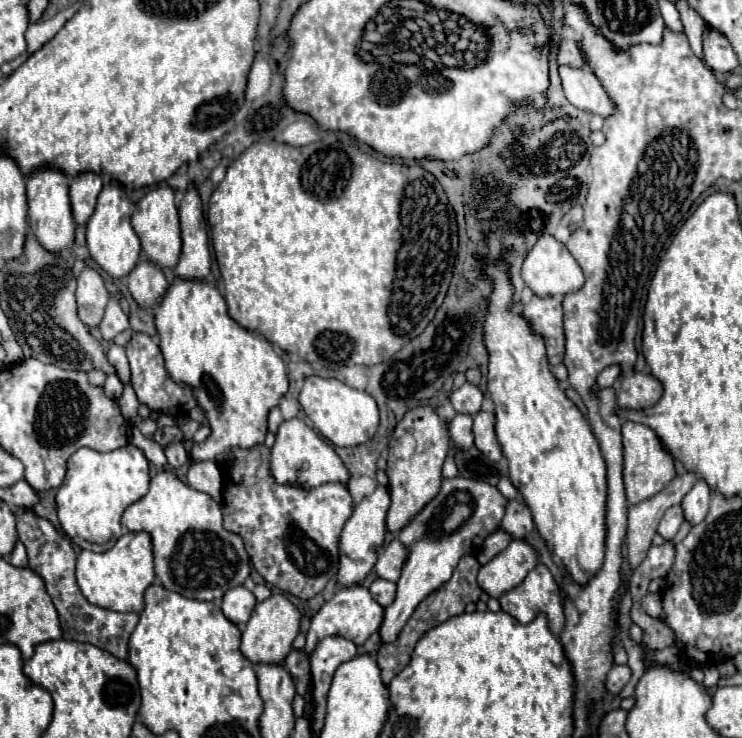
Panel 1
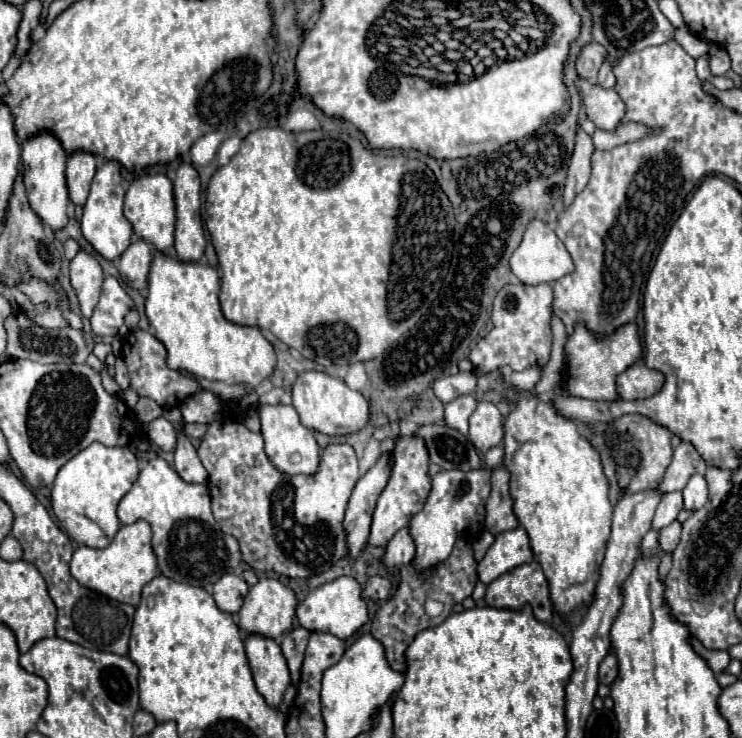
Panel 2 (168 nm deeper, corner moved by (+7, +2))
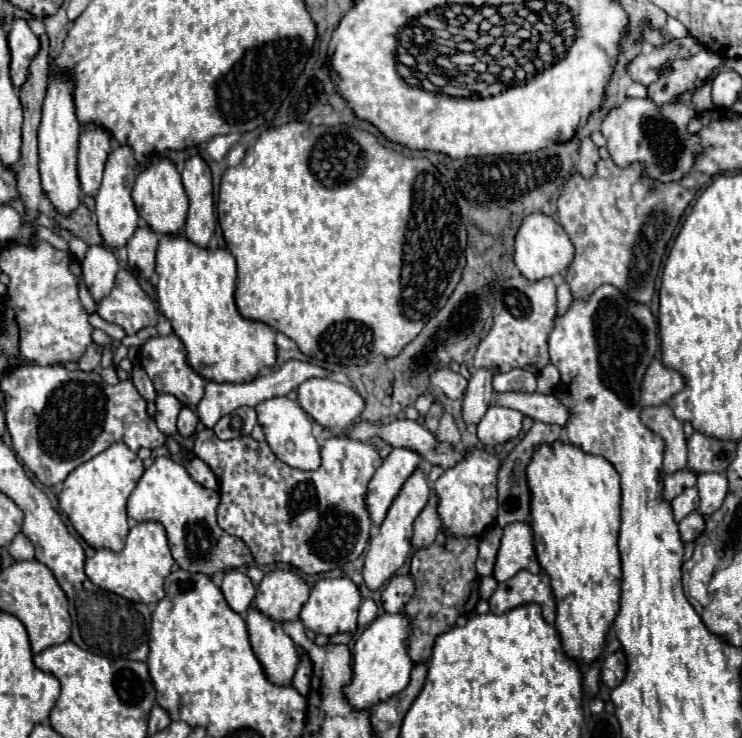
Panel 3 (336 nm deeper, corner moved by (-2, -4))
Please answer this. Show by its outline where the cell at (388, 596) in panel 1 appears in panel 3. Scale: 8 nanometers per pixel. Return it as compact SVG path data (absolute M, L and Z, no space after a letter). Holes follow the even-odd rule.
M410 575L392 577L382 589L382 607L388 613L398 613L414 595L414 579Z

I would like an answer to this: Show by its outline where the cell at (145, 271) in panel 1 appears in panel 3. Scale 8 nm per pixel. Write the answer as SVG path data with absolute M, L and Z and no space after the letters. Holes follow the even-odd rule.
M142 225L136 233L128 239L128 265L138 273L138 277L150 279L154 273L154 255L156 255L158 235L148 227Z

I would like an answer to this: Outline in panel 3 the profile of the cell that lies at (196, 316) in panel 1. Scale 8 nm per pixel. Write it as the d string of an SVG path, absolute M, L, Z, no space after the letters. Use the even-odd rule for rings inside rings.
M162 235L156 251L156 273L156 295L160 311L170 319L174 333L182 339L188 351L188 363L196 373L200 373L204 379L218 383L244 383L254 379L262 367L276 365L276 331L266 323L242 317L236 309L236 261L228 249L198 247L184 235Z

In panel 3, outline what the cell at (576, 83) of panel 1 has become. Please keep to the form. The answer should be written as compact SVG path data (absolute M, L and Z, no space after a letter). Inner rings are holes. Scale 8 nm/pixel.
M626 99L620 107L606 115L602 135L606 137L610 157L618 167L640 163L648 179L656 183L674 183L684 179L690 173L690 167L694 167L694 159L702 155L698 135L688 135L688 123L694 117L696 111L678 101L658 107L650 99Z

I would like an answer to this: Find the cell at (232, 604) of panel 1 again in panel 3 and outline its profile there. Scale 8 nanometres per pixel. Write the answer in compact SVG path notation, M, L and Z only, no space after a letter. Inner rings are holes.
M240 569L226 571L220 589L222 589L228 605L230 605L236 613L246 613L248 607L252 605L252 597L256 595L256 589L254 589L252 581L250 581L248 575L246 575L244 571L240 571Z

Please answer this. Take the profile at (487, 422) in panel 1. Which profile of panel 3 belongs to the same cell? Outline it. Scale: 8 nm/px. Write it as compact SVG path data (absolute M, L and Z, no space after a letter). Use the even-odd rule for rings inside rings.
M490 405L486 415L478 423L478 439L484 447L492 449L498 443L514 439L522 431L524 415L514 409Z

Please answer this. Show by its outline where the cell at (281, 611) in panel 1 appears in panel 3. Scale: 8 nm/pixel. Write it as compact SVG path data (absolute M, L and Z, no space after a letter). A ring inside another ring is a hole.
M276 569L264 575L256 591L256 609L276 621L298 619L310 595L308 583L290 569Z

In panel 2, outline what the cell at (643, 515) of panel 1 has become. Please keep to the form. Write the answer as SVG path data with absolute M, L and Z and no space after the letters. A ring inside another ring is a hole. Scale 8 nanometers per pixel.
M683 443L673 451L673 461L665 471L663 481L659 483L657 491L661 495L673 493L673 491L681 491L689 477L695 473L705 473L707 463L701 459L701 455L695 451L695 447L691 443Z

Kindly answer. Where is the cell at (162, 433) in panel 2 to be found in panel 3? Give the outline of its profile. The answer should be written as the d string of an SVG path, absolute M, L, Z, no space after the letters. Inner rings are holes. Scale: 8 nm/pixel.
M158 393L156 395L156 423L160 427L160 431L164 431L166 435L174 435L176 433L176 417L182 409L182 403L170 395L170 393Z

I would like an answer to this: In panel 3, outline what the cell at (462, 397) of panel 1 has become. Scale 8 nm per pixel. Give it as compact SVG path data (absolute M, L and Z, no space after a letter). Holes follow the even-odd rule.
M444 367L444 369L434 371L434 375L430 375L430 385L438 387L450 399L458 399L468 387L468 381L460 373L454 373L452 369Z

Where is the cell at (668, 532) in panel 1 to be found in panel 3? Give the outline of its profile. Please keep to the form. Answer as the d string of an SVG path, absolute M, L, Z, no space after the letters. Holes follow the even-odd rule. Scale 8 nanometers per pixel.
M688 487L686 491L682 491L676 499L672 499L672 509L674 509L676 521L682 521L688 513L696 511L698 509L698 489Z

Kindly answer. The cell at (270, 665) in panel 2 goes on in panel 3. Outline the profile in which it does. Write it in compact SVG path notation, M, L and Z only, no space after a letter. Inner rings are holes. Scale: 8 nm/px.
M250 607L246 615L250 643L260 659L268 679L276 685L288 685L298 665L298 651L294 641L284 633L282 625L258 609Z

